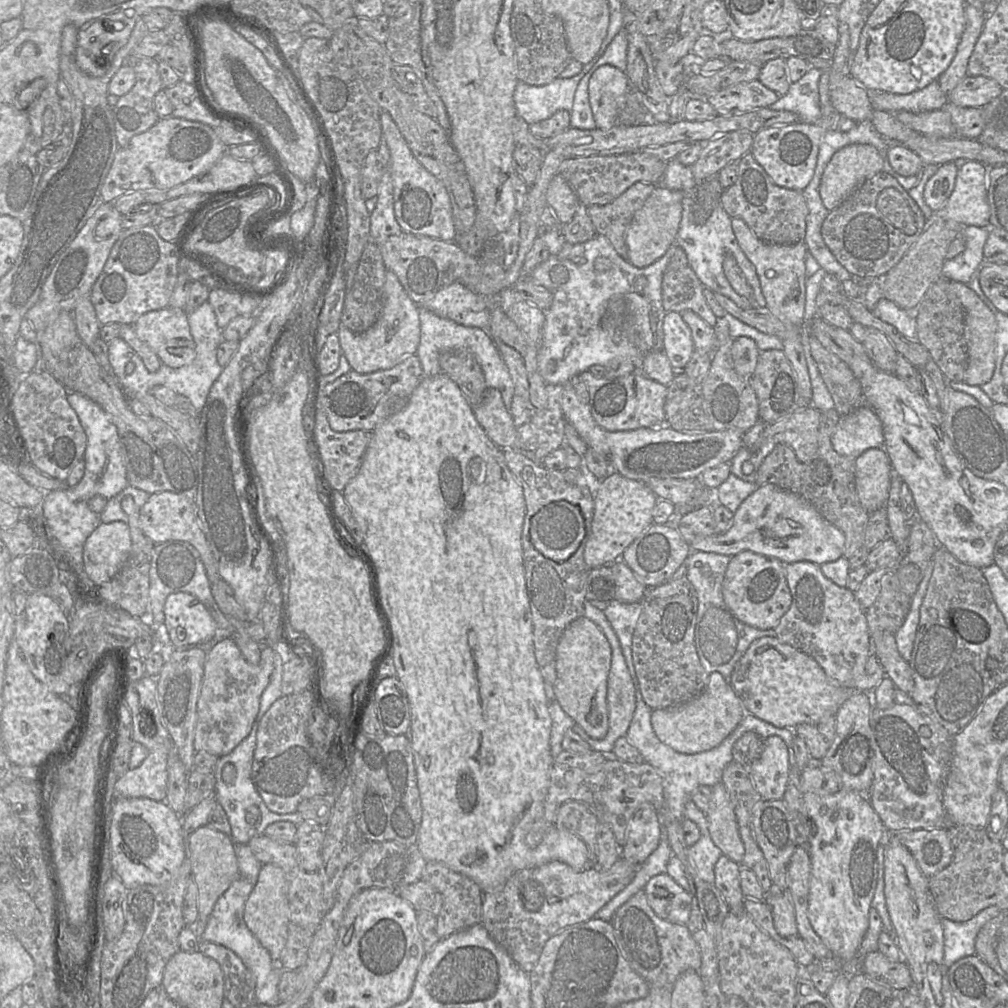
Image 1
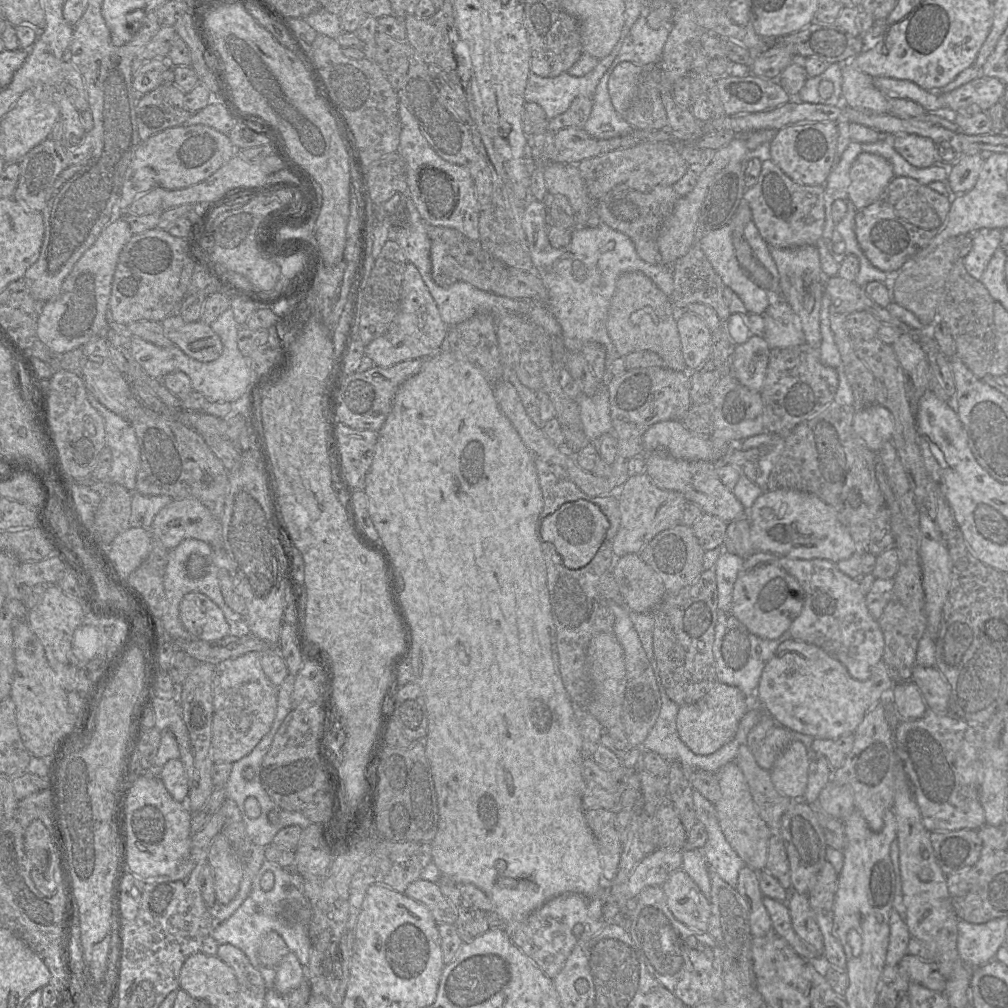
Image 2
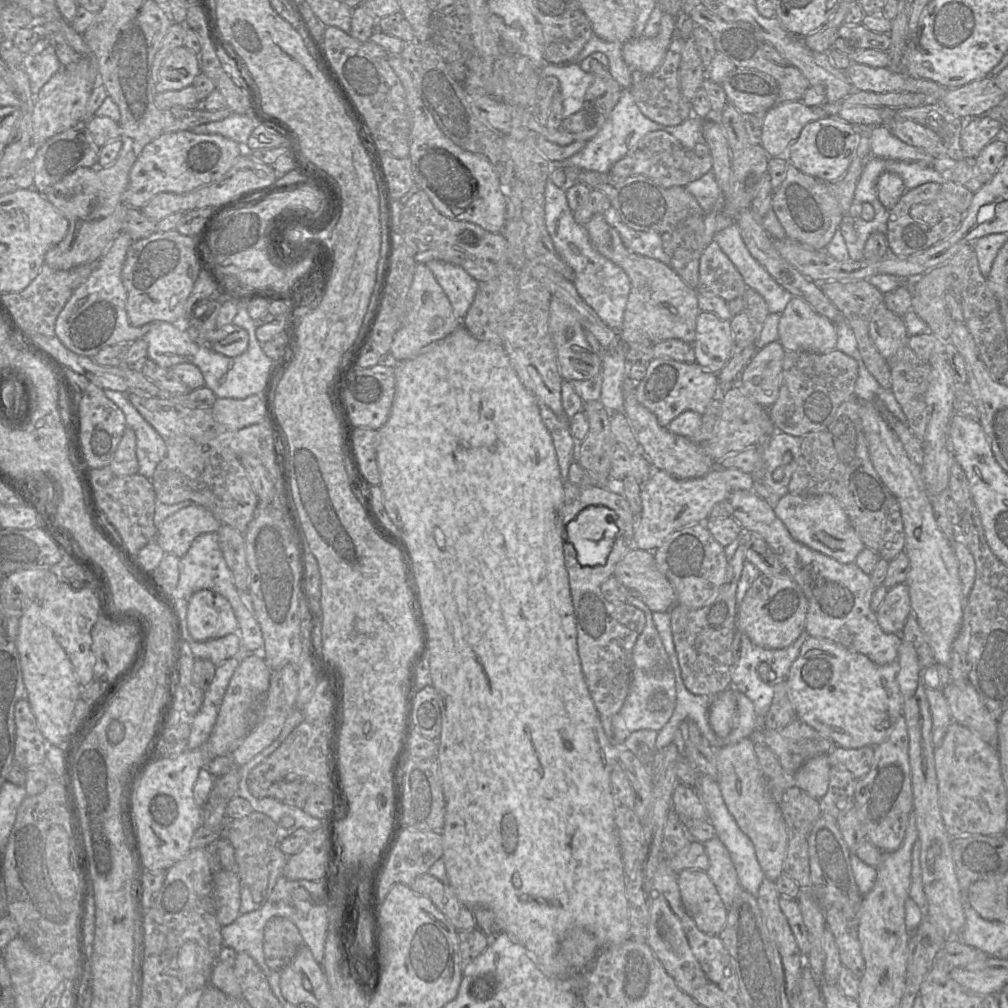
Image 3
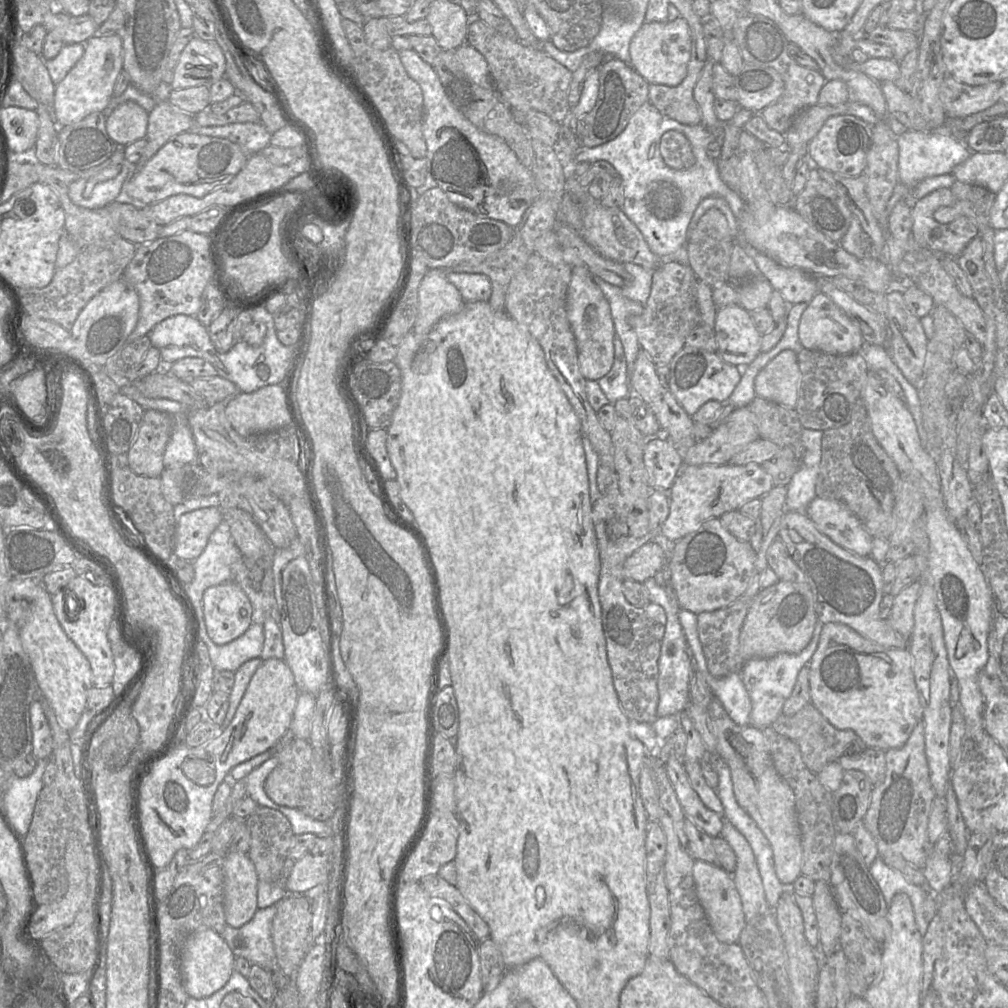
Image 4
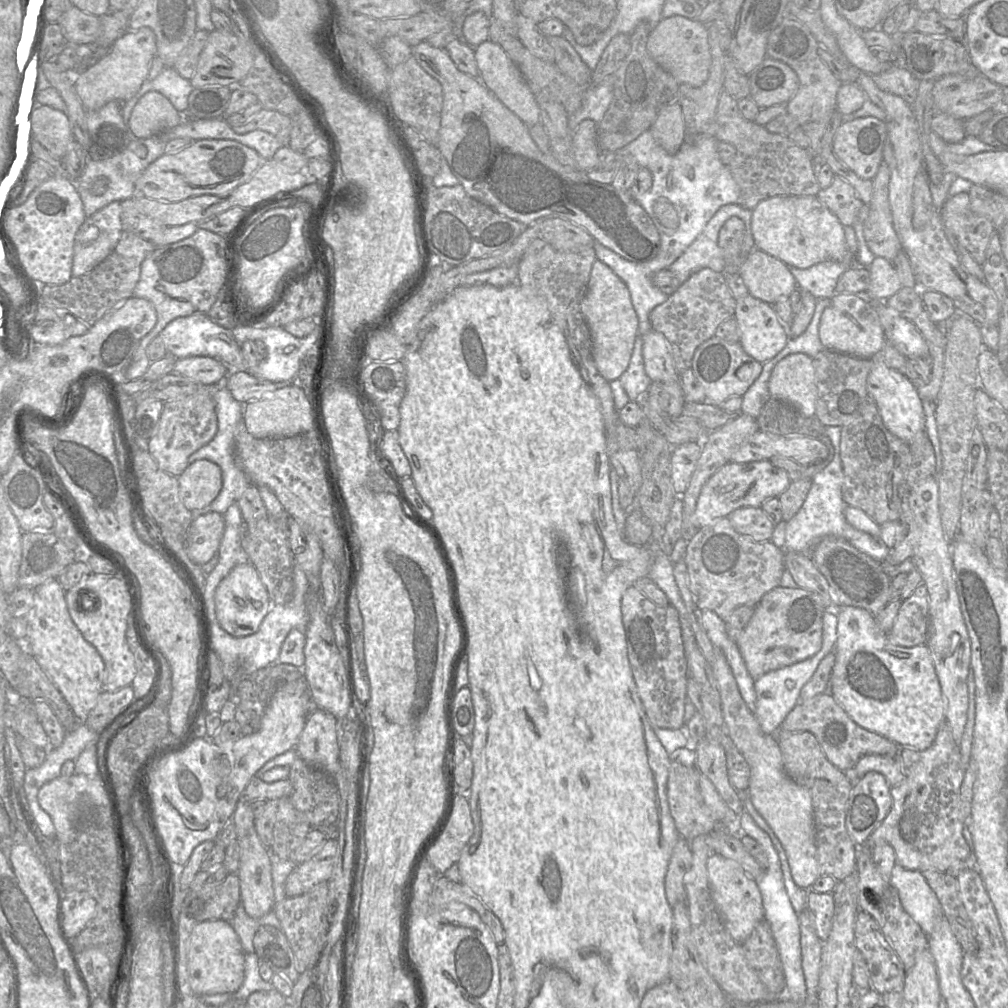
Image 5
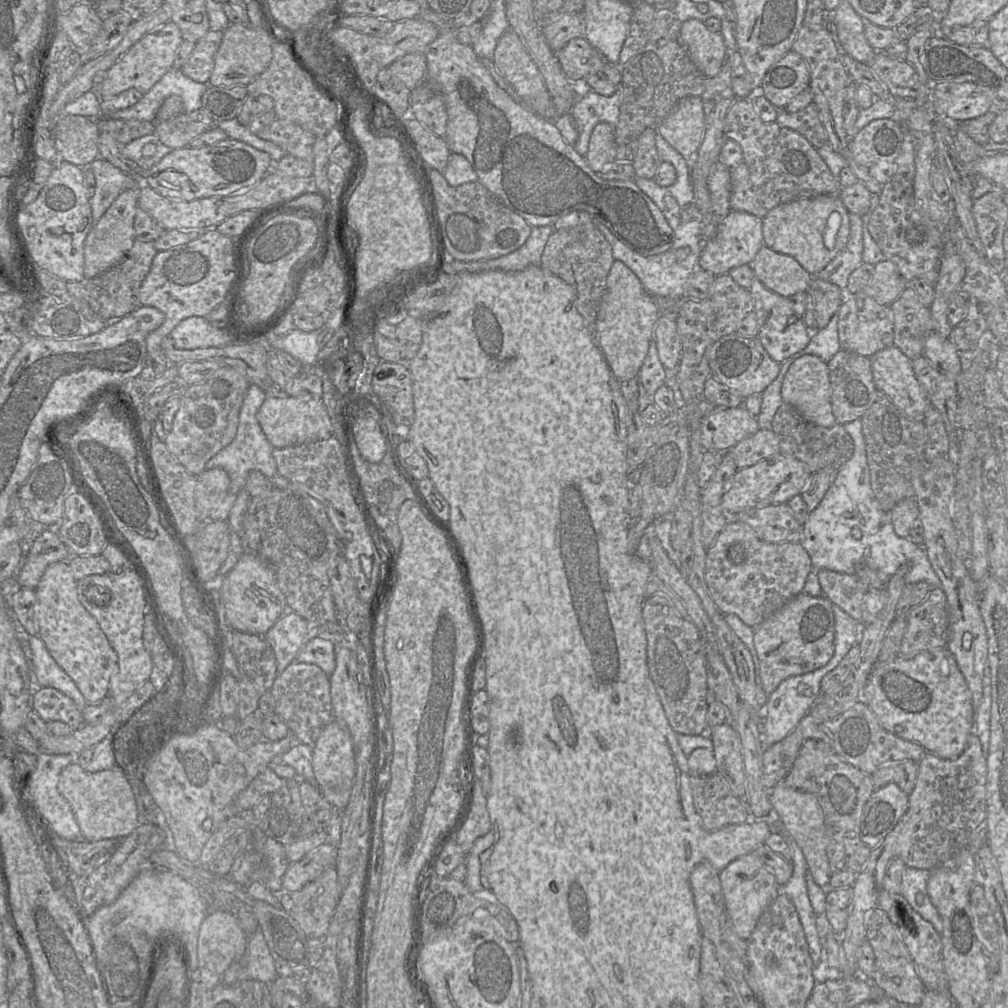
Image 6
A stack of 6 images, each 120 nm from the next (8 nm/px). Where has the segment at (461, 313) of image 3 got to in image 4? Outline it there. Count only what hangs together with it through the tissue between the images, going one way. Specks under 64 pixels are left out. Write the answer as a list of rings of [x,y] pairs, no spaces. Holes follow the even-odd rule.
[[[446,272],[446,278],[458,289],[465,303],[487,301],[491,296],[491,280],[484,274]]]

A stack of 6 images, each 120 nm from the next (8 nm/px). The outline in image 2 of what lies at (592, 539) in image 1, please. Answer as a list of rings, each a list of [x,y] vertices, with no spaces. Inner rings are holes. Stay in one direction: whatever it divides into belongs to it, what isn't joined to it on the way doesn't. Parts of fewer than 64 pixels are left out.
[[[646,473],[631,476],[620,488],[618,501],[621,520],[612,541],[617,558],[626,554],[638,554],[657,534],[680,524],[688,504],[680,493],[657,487]]]

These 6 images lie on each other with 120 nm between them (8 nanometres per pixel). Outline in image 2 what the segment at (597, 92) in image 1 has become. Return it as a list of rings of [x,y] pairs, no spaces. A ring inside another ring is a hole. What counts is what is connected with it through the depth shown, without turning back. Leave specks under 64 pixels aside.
[[[621,62],[609,76],[607,87],[611,103],[619,114],[625,114],[634,98],[642,67],[631,62]]]

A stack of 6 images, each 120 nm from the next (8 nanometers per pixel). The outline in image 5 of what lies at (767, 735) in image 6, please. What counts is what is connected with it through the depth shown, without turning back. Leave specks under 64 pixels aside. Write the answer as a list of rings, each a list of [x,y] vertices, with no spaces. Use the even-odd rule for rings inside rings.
[[[822,619],[822,647],[809,659],[777,670],[770,671],[754,681],[756,692],[755,716],[761,730],[768,735],[775,735],[789,712],[799,703],[799,694],[803,686],[816,671],[821,660],[827,655],[831,640],[831,619]]]

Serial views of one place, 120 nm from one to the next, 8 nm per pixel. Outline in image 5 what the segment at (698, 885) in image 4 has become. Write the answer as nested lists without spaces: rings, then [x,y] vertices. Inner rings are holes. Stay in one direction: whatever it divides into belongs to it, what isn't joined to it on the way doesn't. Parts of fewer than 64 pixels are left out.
[[[711,854],[706,867],[711,897],[725,928],[735,942],[743,944],[763,919],[762,895],[757,881],[738,862],[720,855]]]

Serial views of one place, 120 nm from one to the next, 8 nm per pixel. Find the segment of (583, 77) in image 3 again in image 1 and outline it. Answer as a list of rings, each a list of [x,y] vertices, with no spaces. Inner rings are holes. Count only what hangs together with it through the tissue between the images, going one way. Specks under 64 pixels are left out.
[[[585,74],[568,79],[556,78],[544,86],[519,81],[514,91],[516,115],[530,126],[546,120],[561,110],[572,109],[577,86]]]

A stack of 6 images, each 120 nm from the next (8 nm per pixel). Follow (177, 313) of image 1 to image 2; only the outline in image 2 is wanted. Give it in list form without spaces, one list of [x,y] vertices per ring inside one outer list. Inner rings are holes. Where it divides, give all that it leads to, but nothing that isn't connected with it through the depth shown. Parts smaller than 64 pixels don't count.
[[[179,315],[161,321],[166,337],[186,355],[198,361],[213,361],[223,351],[221,338],[207,323],[185,322]]]

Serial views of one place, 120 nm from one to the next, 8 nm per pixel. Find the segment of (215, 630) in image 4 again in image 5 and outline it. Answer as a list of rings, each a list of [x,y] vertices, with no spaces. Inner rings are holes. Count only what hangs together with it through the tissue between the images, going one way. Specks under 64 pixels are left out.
[[[250,563],[236,565],[215,590],[215,612],[220,626],[234,637],[254,634],[271,608],[271,599],[260,580],[256,568]]]

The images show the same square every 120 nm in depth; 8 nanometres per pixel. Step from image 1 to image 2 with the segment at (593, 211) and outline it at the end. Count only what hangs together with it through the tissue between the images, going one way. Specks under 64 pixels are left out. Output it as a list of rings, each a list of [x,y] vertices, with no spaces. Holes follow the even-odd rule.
[[[620,184],[598,200],[592,210],[596,210],[601,223],[628,236],[642,260],[650,264],[661,264],[657,236],[679,198],[672,186],[656,186],[647,192],[641,192]]]

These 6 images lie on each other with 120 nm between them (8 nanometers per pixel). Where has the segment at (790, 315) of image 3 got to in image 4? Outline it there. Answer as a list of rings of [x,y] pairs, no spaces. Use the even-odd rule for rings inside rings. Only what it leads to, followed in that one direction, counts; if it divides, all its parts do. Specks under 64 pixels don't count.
[[[820,292],[813,297],[803,312],[798,335],[803,349],[835,355],[857,353],[866,343],[855,321],[847,316],[828,296]]]

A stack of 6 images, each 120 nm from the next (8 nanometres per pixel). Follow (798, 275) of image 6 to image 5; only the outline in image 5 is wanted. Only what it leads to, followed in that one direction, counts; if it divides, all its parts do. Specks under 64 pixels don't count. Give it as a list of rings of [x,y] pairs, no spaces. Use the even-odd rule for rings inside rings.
[[[760,249],[747,256],[739,273],[748,294],[772,305],[797,290],[790,267]]]

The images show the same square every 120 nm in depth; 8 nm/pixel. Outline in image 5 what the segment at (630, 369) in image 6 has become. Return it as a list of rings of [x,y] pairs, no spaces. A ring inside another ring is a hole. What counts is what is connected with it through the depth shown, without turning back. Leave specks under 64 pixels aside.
[[[599,260],[592,266],[581,310],[590,329],[592,355],[599,374],[608,382],[618,380],[628,368],[638,336],[639,320],[626,284]]]

